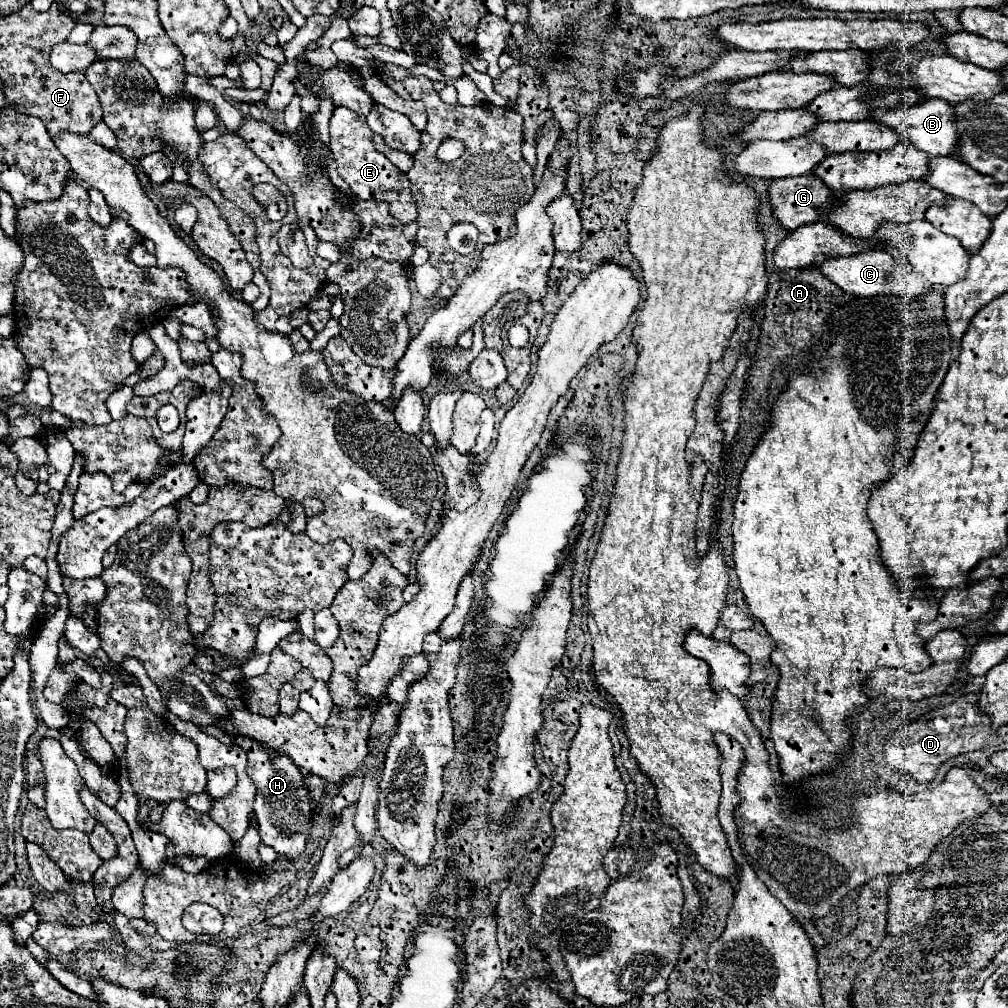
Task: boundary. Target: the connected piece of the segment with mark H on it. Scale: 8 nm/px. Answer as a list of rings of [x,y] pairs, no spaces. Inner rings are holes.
[[[236,737],[236,743],[246,749],[248,753],[248,777],[256,785],[256,803],[254,813],[258,817],[259,835],[261,842],[276,851],[276,861],[270,865],[270,869],[276,869],[276,863],[280,859],[296,861],[306,847],[310,829],[312,829],[312,807],[310,807],[310,795],[302,785],[302,773],[300,769],[288,759],[288,755],[278,753],[276,761],[268,759],[268,751],[260,747],[258,741],[250,737]],[[288,809],[288,813],[286,813]],[[290,809],[296,809],[290,813]],[[282,839],[282,841],[280,841]]]

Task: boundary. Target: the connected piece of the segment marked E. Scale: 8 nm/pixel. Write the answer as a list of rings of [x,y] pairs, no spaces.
[[[334,107],[334,113],[330,117],[330,151],[338,165],[338,175],[350,185],[358,199],[374,199],[388,203],[392,217],[406,225],[418,217],[416,203],[410,191],[410,181],[406,173],[402,173],[384,153],[376,151],[372,137],[374,133],[368,129],[364,117],[356,115],[346,107]]]

